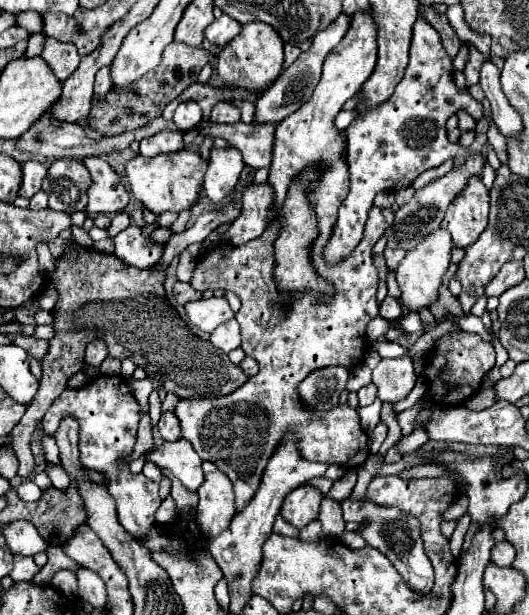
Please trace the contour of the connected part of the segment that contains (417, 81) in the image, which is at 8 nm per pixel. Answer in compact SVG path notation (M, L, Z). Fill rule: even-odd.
M417 19L413 25L413 39L411 39L411 49L409 49L409 63L405 69L403 79L399 81L399 85L395 87L395 93L381 105L377 105L375 109L369 109L365 113L359 113L351 125L345 129L345 137L347 137L347 163L349 163L349 195L343 201L343 205L339 207L339 219L335 223L335 229L323 249L323 259L329 265L335 265L339 261L343 261L353 249L355 245L363 238L364 226L367 220L367 211L373 207L373 197L379 191L397 191L397 189L405 189L413 183L413 179L417 175L421 175L427 169L439 167L441 163L449 161L449 159L457 159L457 157L467 157L469 149L459 145L459 143L451 143L447 139L447 129L445 129L445 121L455 115L459 109L465 109L473 119L481 119L481 103L477 103L467 91L459 91L453 83L453 65L451 65L451 57L445 53L437 31L425 21L425 19Z

